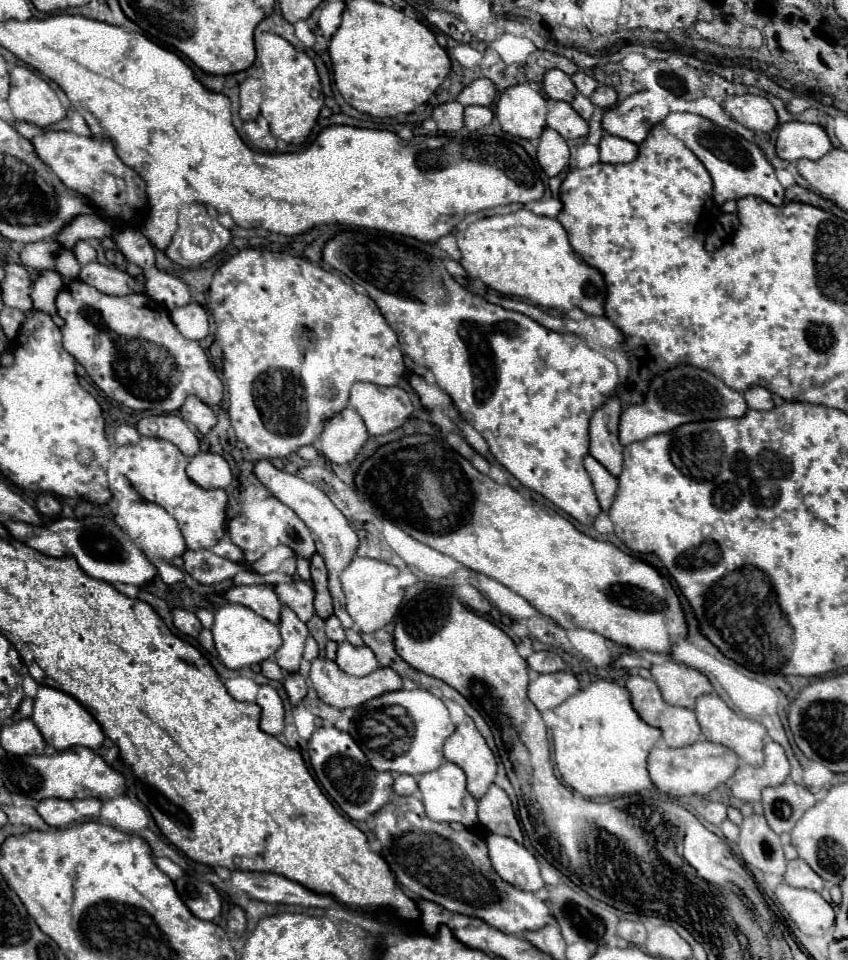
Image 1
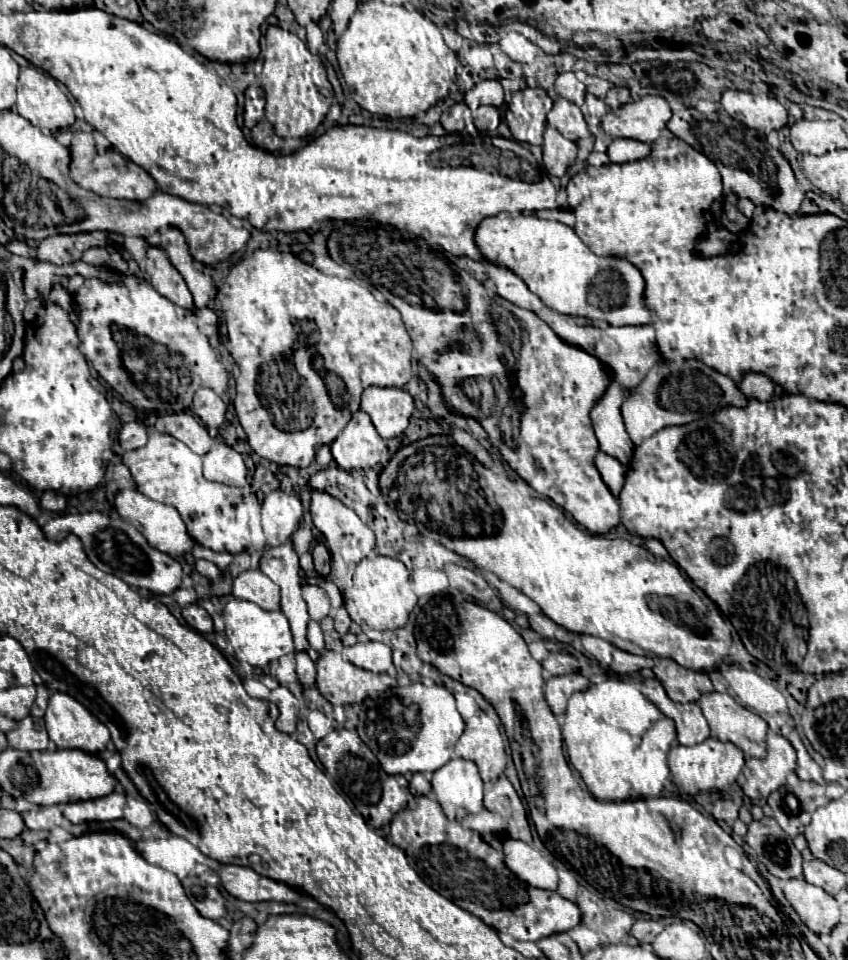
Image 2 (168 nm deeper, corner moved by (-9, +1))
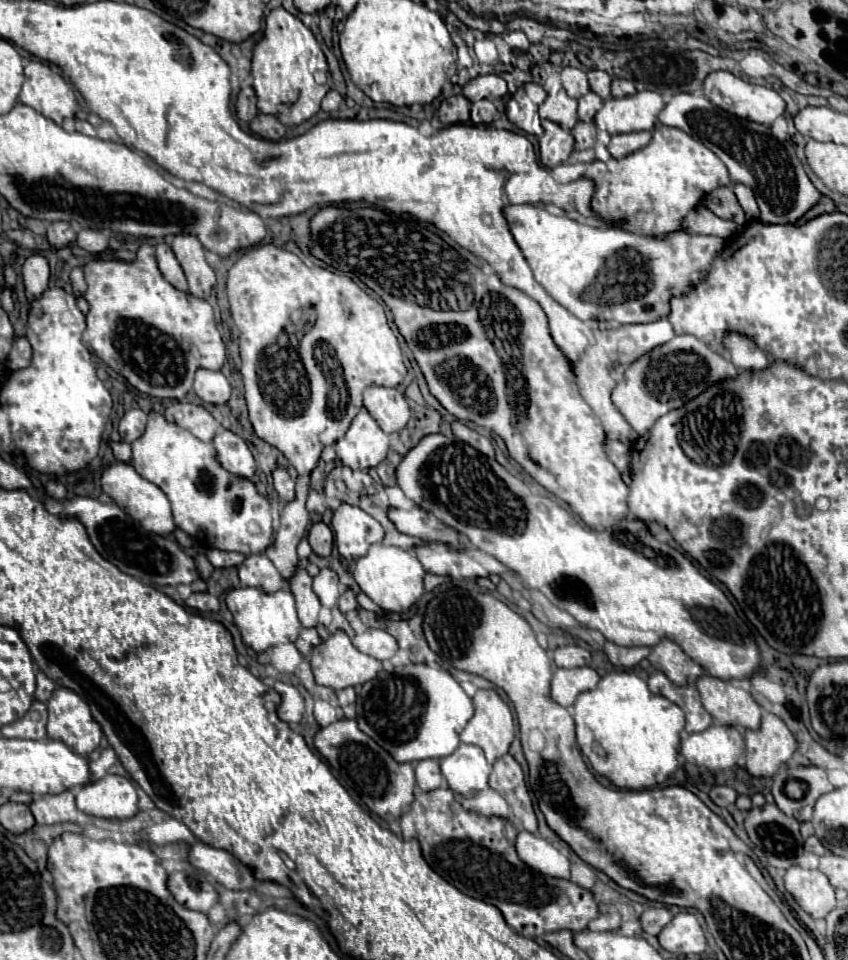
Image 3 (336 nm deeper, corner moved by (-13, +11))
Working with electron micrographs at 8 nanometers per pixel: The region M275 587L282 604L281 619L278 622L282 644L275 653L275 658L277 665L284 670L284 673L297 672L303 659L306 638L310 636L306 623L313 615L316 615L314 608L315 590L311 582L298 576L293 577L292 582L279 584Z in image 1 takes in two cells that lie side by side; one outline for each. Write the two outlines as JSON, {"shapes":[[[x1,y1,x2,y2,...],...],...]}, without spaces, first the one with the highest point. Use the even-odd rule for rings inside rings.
{"shapes":[[[298,576,292,582,276,585,276,592,282,605,287,606,297,614,303,622,316,615,314,608,315,590,311,582]],[[282,605,278,628,282,644,275,653,277,665,284,670,284,673,297,672,303,659,306,638,310,636,306,622,299,619,293,610]]]}

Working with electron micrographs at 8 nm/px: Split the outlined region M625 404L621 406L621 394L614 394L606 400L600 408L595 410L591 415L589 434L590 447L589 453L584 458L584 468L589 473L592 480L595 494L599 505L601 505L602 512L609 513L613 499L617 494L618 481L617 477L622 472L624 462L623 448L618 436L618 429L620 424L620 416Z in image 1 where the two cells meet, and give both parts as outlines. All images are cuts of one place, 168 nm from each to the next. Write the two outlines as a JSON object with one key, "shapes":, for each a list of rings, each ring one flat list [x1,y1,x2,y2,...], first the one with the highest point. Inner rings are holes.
{"shapes":[[[614,394,591,415,589,426,590,456,615,477,621,474,624,462,624,446,618,436,620,416,624,407,625,404,621,406,621,394]],[[589,453,584,458,584,468,592,480,602,512,609,513,613,499,617,494,617,477,613,476,605,466,597,462]]]}

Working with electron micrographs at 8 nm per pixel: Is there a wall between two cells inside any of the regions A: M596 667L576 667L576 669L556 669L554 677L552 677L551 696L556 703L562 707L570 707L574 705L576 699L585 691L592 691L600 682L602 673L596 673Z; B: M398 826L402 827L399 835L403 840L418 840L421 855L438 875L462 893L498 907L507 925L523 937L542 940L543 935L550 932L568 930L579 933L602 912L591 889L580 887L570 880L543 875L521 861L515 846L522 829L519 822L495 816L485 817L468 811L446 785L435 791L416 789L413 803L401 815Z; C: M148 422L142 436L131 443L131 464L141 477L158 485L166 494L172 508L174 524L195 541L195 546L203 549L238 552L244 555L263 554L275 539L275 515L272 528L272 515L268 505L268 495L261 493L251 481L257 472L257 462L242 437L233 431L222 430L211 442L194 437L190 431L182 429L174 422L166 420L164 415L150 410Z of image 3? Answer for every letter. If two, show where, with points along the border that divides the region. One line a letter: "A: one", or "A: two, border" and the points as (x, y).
A: one
B: one
C: two, border (211, 441), (216, 459), (233, 474), (250, 480)

